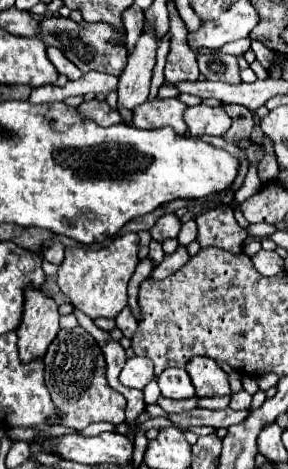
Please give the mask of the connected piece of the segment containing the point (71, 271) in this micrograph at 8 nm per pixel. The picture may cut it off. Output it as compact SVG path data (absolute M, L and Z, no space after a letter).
M125 233L103 249L83 249L67 247L65 259L59 265L57 283L59 289L71 299L75 309L81 309L91 319L97 317L117 317L127 307L127 283L137 267L139 235Z

